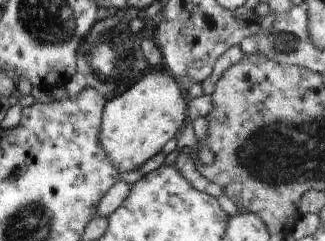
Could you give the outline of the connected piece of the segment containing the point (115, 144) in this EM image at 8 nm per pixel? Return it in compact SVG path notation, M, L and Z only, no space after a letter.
M148 72L134 84L127 85L119 93L108 98L103 109L100 143L105 154L108 154L110 164L116 166L120 175L140 169L141 165L160 153L168 141L180 135L188 122L188 97L182 87L173 76L164 72Z

